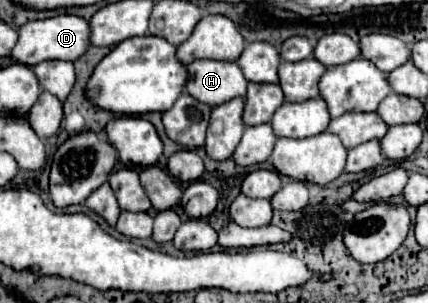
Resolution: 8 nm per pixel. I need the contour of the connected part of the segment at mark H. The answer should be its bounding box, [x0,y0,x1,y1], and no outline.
[187,61,247,107]

